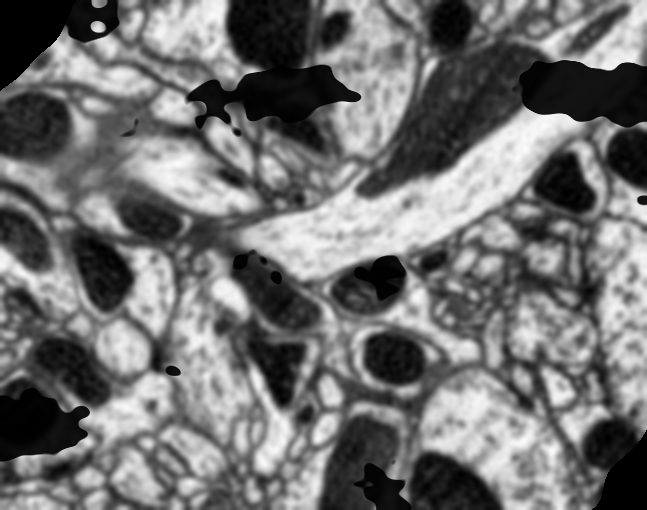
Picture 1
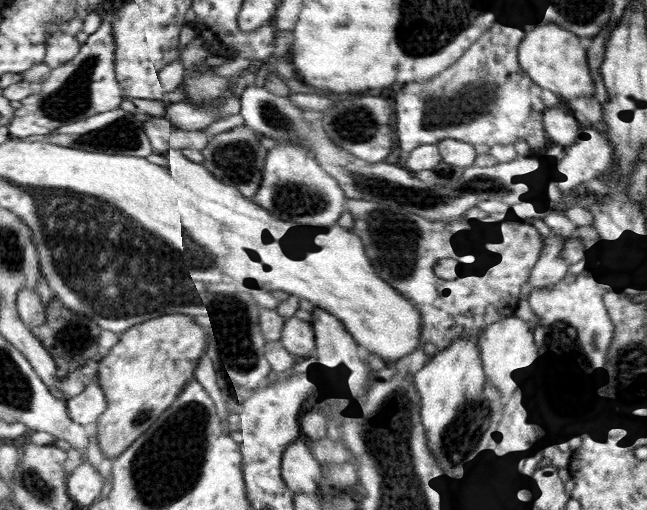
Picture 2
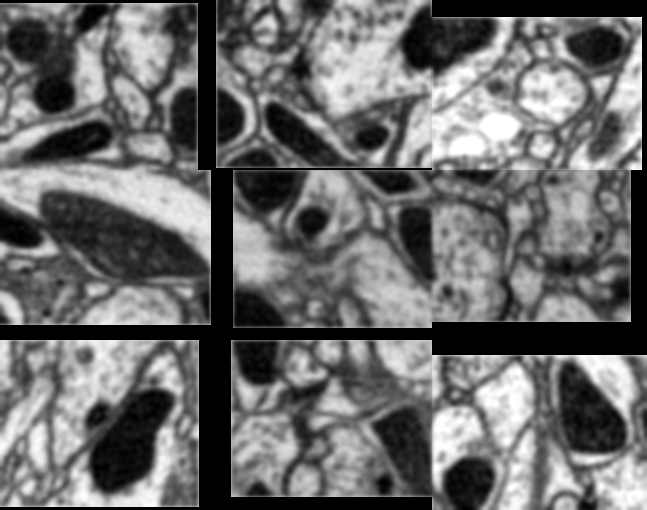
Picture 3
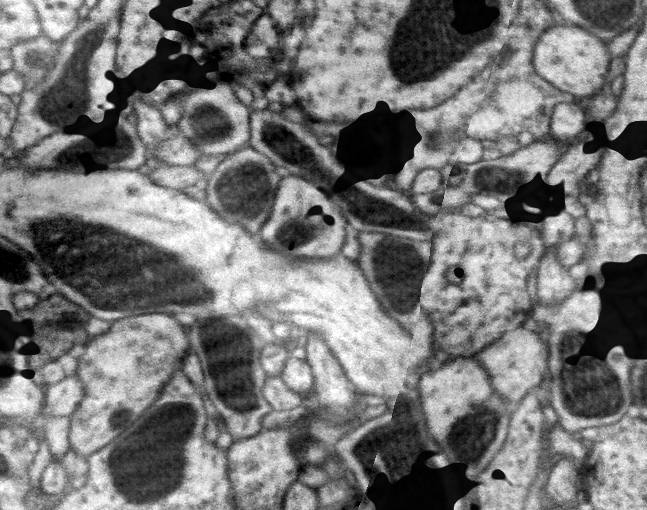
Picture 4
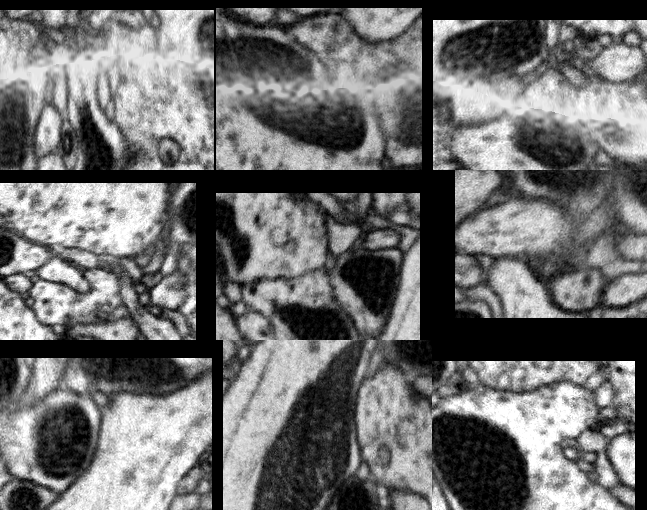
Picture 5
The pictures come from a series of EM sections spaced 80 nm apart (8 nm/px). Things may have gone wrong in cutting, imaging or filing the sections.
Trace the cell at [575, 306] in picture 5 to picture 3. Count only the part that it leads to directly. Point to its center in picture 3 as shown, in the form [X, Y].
[306, 481]

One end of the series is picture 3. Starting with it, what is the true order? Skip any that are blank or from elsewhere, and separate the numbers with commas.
3, 4, 2, 5, 1

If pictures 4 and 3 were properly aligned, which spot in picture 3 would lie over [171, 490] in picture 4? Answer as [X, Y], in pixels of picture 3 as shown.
[146, 481]

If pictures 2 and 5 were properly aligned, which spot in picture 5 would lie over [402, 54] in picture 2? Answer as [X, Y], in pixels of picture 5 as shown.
[357, 153]

